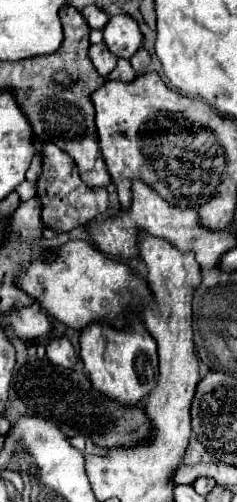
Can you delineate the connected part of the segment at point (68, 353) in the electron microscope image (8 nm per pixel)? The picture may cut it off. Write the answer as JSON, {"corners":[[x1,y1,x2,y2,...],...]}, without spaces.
{"corners":[[66,336,60,338,50,338,48,346,46,346,46,358,62,368,74,368,78,364,78,356,74,346,70,344,70,340]]}

